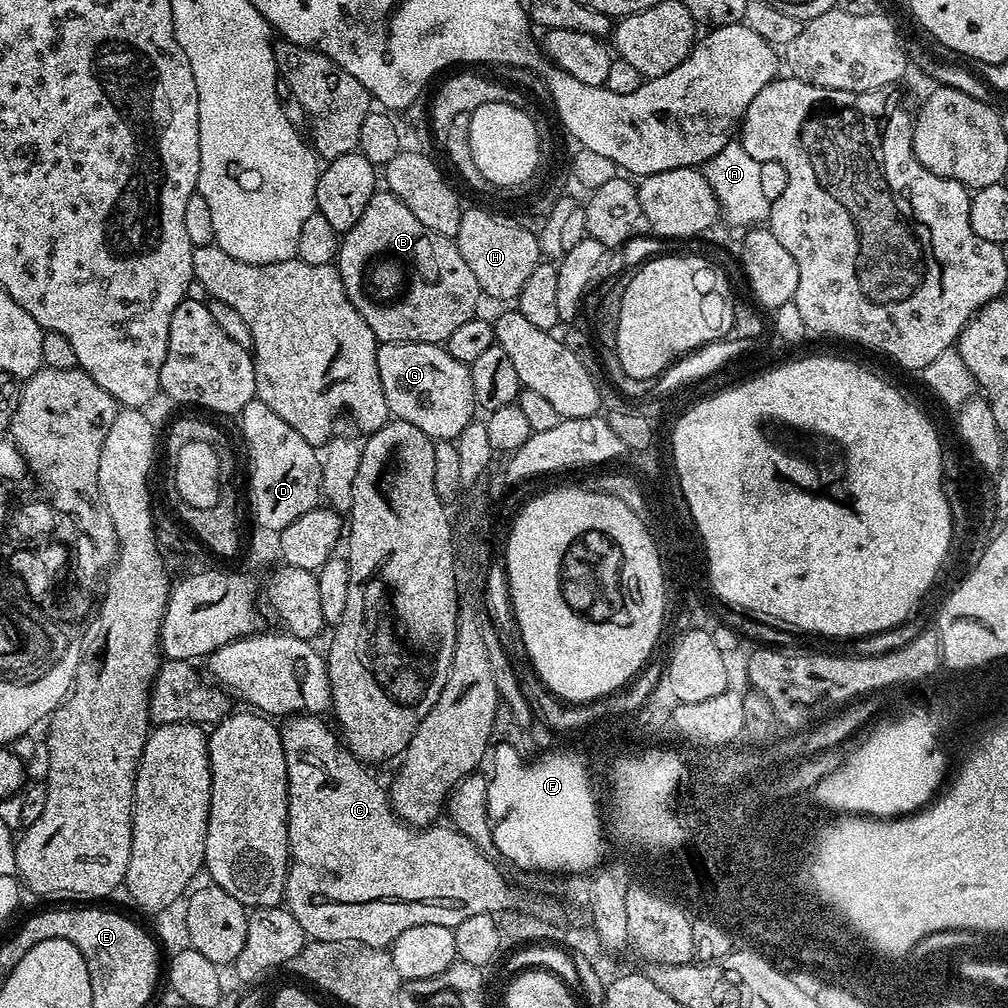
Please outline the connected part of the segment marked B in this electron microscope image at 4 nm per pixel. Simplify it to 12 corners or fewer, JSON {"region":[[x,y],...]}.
{"region":[[373,192],[334,263],[377,341],[477,315],[455,243]]}

